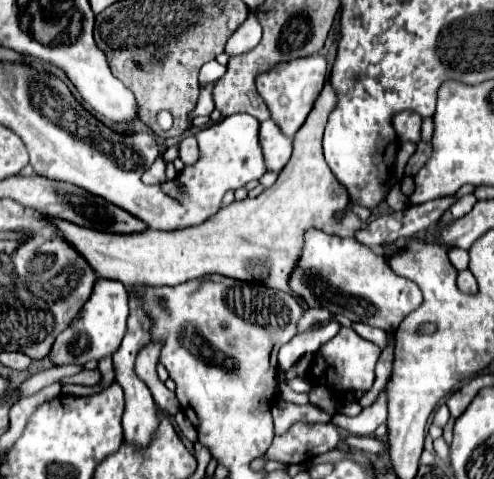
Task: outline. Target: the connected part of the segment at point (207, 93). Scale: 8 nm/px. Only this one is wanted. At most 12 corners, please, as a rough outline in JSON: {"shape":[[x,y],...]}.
{"shape":[[214,83],[202,85],[200,101],[192,111],[196,115],[210,115],[214,111],[212,87]]}

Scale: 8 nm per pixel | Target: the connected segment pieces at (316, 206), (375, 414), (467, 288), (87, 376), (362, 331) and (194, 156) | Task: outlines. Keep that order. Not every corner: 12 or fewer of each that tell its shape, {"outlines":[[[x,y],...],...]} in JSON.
{"outlines":[[[330,77],[272,187],[180,231],[54,219],[104,279],[290,291],[302,235],[364,223],[322,155]],[[386,393],[360,415],[335,413],[332,422],[357,436],[373,436],[386,419]],[[470,271],[458,273],[458,289],[476,293],[478,283]],[[98,369],[80,371],[64,377],[62,383],[98,385],[102,379]],[[354,323],[352,329],[363,339],[386,347],[386,331],[364,323]],[[194,137],[180,141],[178,153],[184,164],[198,161],[198,143]]]}

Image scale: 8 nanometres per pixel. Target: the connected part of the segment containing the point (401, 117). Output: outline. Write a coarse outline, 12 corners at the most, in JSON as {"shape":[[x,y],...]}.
{"shape":[[398,113],[392,121],[402,141],[420,141],[422,117]]}

